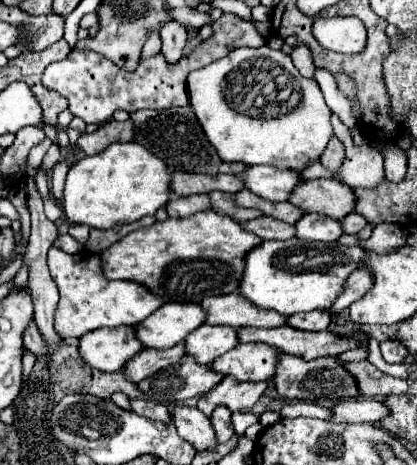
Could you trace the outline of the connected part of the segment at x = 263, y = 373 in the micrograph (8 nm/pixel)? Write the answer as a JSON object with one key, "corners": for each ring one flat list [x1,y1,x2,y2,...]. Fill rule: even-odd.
{"corners":[[238,344,212,362,212,368,224,376,236,376,240,382,270,380,282,354,270,344]]}

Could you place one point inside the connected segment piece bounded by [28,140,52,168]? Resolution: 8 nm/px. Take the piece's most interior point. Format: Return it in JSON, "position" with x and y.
{"position":[37,153]}

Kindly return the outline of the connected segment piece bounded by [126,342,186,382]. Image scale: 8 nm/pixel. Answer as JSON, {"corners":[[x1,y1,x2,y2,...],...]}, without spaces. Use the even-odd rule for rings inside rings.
{"corners":[[178,342,176,346,168,348,168,350,150,350,144,348,142,352,138,352,128,364,126,364,126,374,130,374,132,382,140,382,146,376,176,364,182,356,186,354,186,346,184,342]]}

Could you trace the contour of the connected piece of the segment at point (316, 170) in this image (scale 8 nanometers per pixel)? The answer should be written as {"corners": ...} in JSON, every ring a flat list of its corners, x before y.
{"corners":[[315,161,302,172,302,181,313,180,317,178,330,178,332,172,326,169,320,161]]}

